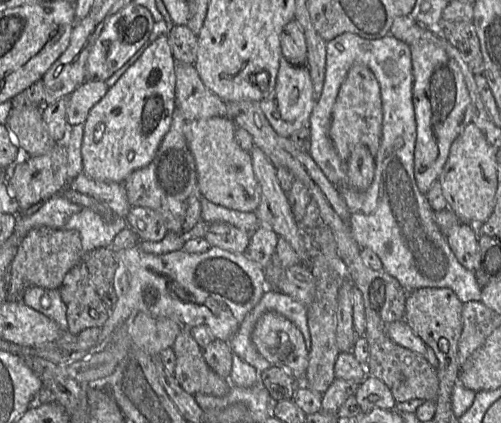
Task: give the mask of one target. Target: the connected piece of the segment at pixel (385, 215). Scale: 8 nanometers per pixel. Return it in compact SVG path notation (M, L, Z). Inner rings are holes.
M343 33L326 42L323 89L314 103L307 126L310 130L308 154L328 180L339 188L351 213L350 227L354 240L362 249L370 249L376 253L381 259L383 270L396 278L407 292L425 287L446 287L452 289L463 303L478 301L482 288L474 272L458 261L445 235L434 221L434 211L415 181L414 149L417 127L412 90L410 48L392 35L370 40L353 33ZM354 64L365 65L377 78L383 111L381 143L375 156L374 177L365 191L345 186L347 162L339 157L328 135L337 94Z

